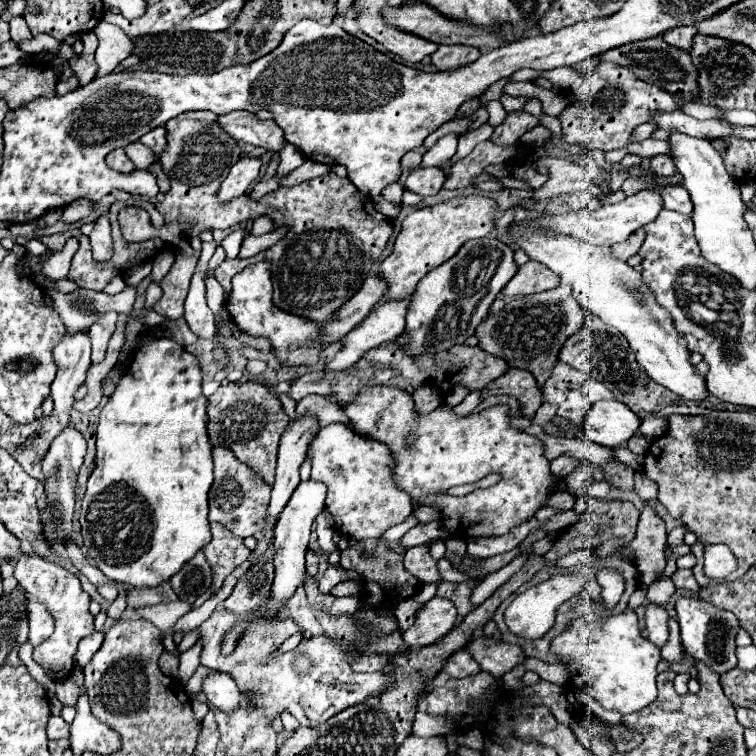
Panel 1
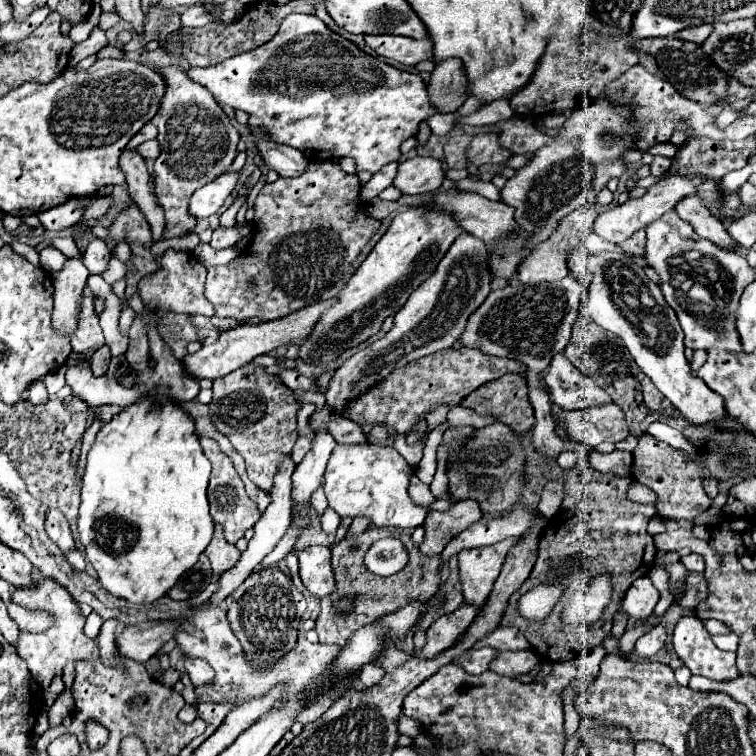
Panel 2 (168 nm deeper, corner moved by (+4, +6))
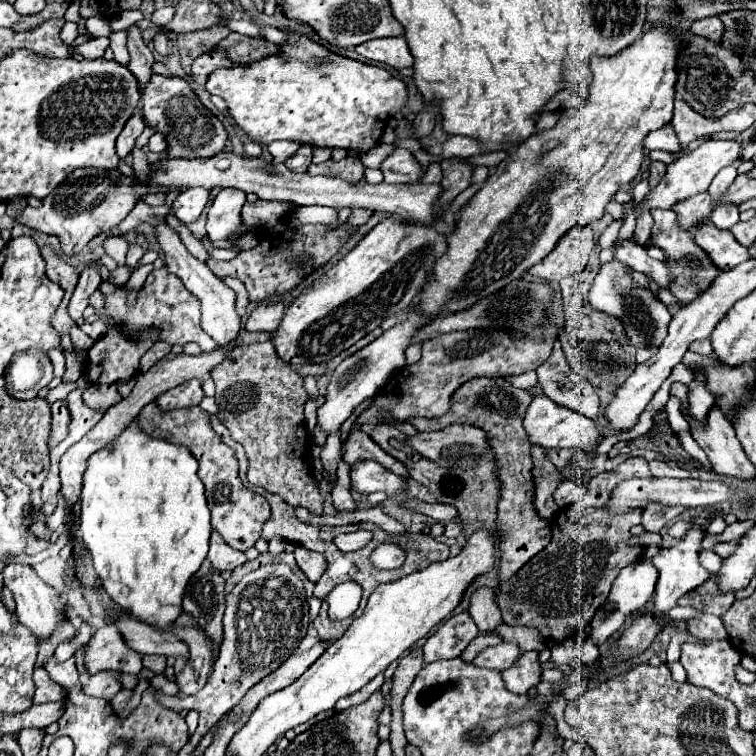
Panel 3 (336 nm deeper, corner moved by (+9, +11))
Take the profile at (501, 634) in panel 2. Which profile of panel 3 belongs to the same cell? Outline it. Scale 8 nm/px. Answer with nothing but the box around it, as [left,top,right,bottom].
[461,635,501,663]

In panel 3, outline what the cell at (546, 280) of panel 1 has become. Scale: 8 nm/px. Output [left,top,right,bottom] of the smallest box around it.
[529,225,593,281]

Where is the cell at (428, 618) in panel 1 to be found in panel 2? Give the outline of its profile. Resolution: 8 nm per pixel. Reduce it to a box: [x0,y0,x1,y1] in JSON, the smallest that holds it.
[420,602,478,658]

